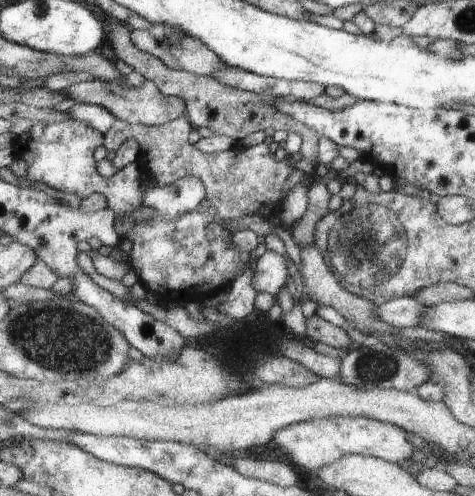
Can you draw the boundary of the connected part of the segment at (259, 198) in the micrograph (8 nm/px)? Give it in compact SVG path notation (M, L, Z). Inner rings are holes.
M185 116L176 117L175 119L166 121L161 125L141 125L130 124L116 119L112 126L104 133L102 147L107 149L109 153L114 152L125 140L132 139L140 147L141 155L145 156L147 162L147 173L155 178L156 187L165 187L171 181L187 176L195 176L204 186L205 200L211 206L214 206L216 215L221 219L241 218L245 215L257 214L260 216L262 212L269 212L269 206L278 206L281 208L282 199L280 198L280 188L284 180L289 176L294 168L291 161L283 161L279 157L279 153L275 147L268 144L265 140L252 147L239 147L234 145L225 149L223 152L202 153L196 149L194 145L187 141L187 130L191 128Z

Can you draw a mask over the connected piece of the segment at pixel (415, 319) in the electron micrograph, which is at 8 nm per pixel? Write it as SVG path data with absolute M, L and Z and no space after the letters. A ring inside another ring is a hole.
M393 298L385 304L375 306L373 312L379 320L395 327L419 326L419 316L427 308L427 304L419 304L415 298Z

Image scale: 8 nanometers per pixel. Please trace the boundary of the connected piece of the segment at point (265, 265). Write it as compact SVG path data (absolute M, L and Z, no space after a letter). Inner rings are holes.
M266 250L258 258L255 268L251 277L251 288L255 292L268 292L275 296L279 288L284 285L285 276L287 276L283 256Z

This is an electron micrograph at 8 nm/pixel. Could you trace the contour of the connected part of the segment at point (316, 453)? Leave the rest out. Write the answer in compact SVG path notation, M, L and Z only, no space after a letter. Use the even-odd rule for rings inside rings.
M327 416L285 426L273 432L271 442L290 458L290 462L296 466L303 466L308 472L349 454L367 455L399 464L401 460L411 458L413 447L405 440L404 431L391 423L364 416Z

